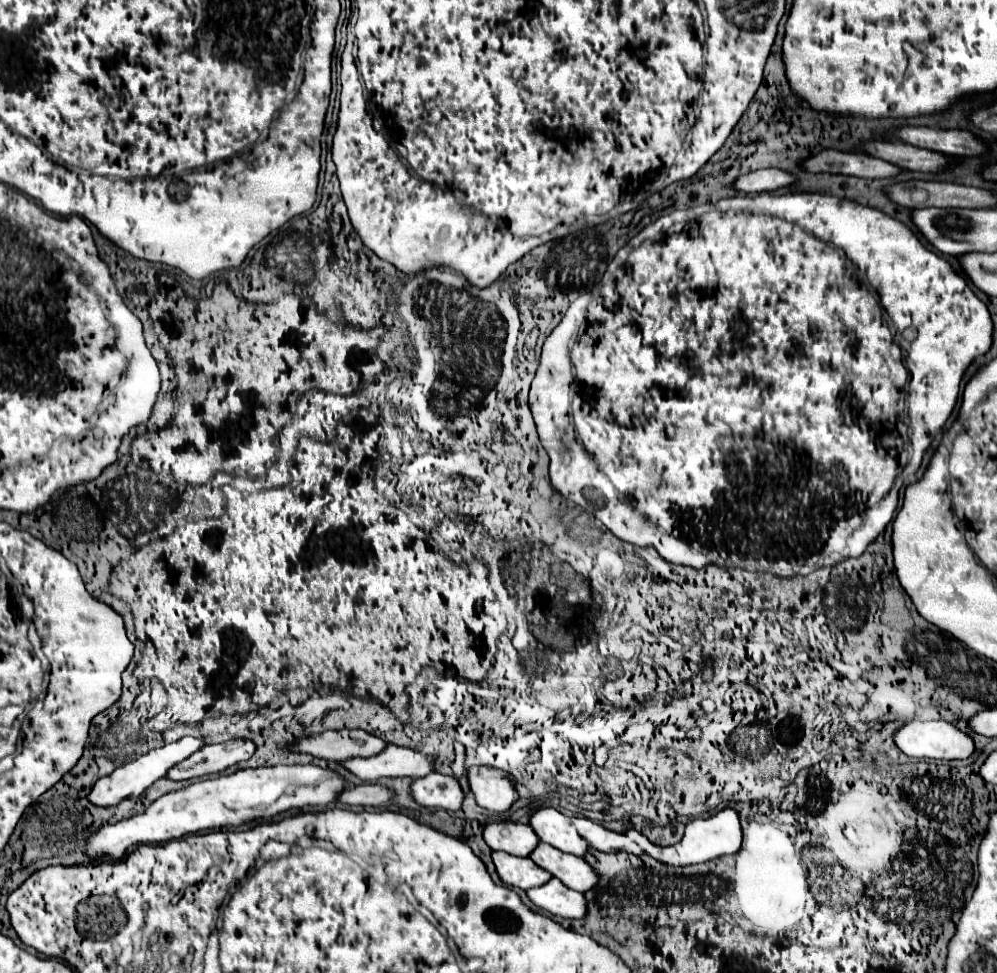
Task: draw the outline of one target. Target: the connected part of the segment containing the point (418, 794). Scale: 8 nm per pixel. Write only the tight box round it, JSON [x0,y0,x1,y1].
[412,773,464,811]

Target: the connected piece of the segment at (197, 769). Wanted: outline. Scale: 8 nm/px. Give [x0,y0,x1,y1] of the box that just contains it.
[168,739,256,781]

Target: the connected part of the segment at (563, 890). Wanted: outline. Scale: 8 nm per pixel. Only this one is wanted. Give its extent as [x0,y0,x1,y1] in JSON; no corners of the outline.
[528,877,588,919]

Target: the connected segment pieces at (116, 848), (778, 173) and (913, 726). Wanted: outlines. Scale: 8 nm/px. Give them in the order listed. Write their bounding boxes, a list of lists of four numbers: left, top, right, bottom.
[[88,765,350,859],[736,169,796,195],[894,721,976,759]]

